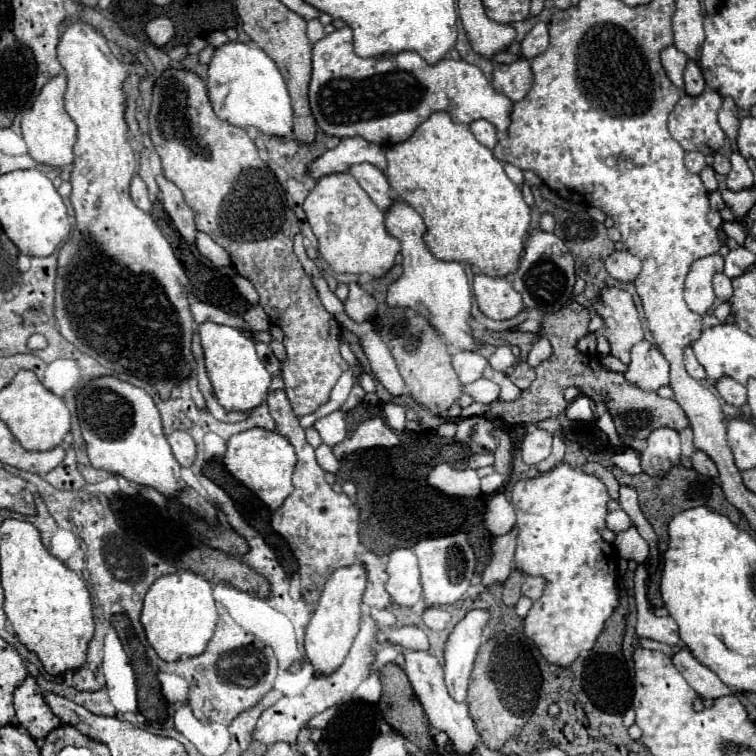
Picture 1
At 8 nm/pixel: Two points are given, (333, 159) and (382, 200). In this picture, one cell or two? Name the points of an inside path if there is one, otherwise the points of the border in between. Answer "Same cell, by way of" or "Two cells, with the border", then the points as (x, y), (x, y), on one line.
Two cells, with the border (348, 171), (349, 169), (351, 169), (353, 165), (363, 163), (373, 164), (374, 166), (380, 168), (380, 170), (385, 171)

